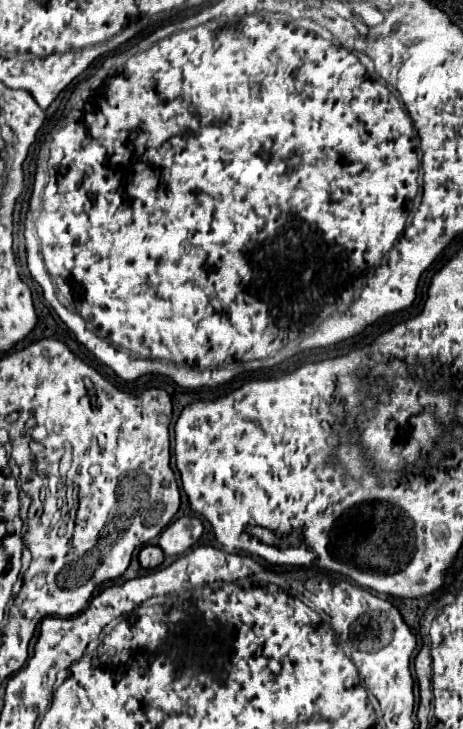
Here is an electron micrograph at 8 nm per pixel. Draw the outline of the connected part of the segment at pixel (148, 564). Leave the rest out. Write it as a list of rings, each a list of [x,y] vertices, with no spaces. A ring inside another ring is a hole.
[[[148,544],[148,546],[144,546],[144,548],[140,550],[140,556],[138,556],[138,558],[140,558],[140,566],[142,566],[142,568],[156,568],[156,566],[162,564],[164,552],[162,552],[160,546]]]

